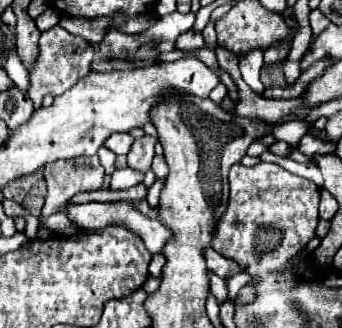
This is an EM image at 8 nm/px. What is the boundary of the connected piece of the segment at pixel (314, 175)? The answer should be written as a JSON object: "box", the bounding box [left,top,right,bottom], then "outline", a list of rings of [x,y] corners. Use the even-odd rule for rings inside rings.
{"box":[260,151,324,188],"outline":[[[269,151],[260,155],[260,159],[263,162],[276,163],[295,175],[299,175],[300,177],[313,181],[320,188],[323,188],[324,186],[323,176],[319,168],[315,165],[299,163],[292,160],[291,158],[283,158],[274,155]]]}

